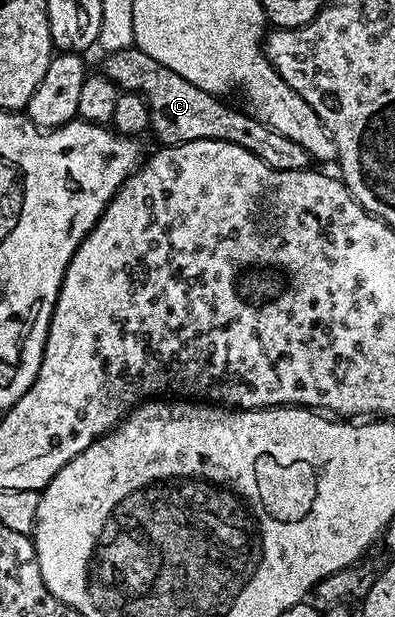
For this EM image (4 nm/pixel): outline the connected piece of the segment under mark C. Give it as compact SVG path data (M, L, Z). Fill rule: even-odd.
M137 47L111 53L105 60L100 65L101 72L112 79L119 90L138 93L148 103L149 132L155 133L163 146L183 145L189 141L223 141L244 147L244 151L252 151L256 159L264 159L264 163L273 169L300 171L311 168L312 158L300 143L292 143L292 139L256 120L249 112L225 105L221 96L196 87L196 83L188 83L184 75L176 75L176 71L164 67L164 63L156 63L152 55L144 55L144 51Z

